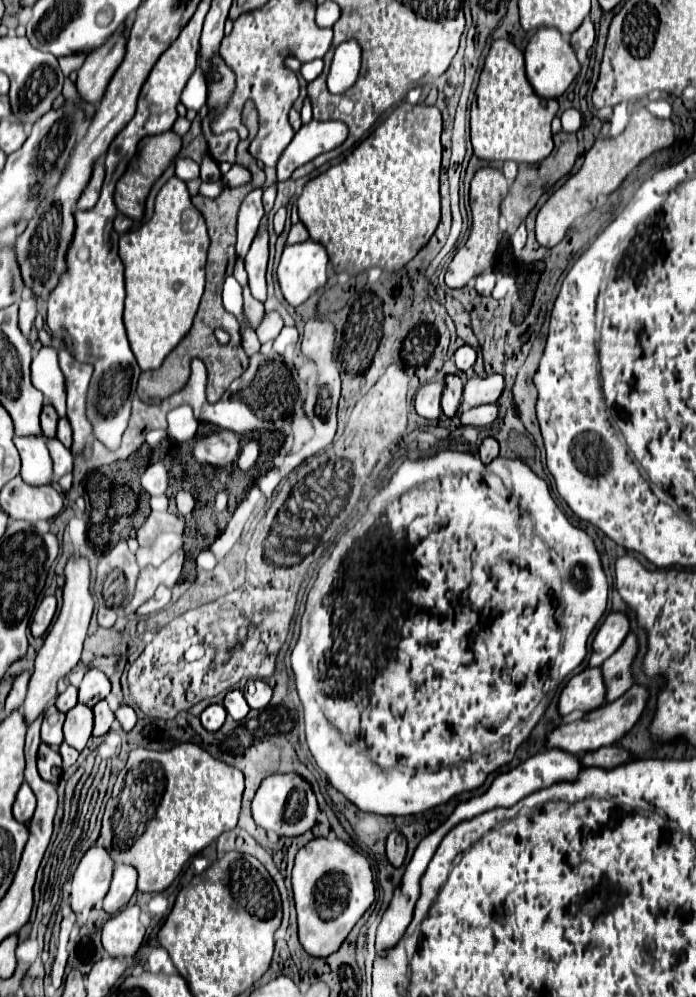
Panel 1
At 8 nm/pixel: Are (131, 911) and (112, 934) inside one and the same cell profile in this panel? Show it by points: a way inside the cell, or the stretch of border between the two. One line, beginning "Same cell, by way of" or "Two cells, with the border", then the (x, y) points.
Same cell, by way of (119, 922)

